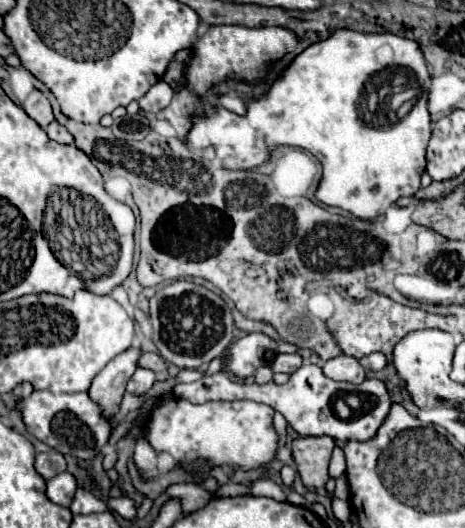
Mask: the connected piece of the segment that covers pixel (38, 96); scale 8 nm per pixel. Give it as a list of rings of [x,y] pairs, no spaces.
[[[35,90],[27,96],[27,100],[21,104],[23,110],[35,118],[43,128],[47,128],[47,124],[53,120],[53,110],[51,110],[51,102],[47,100],[47,96],[41,90]]]

